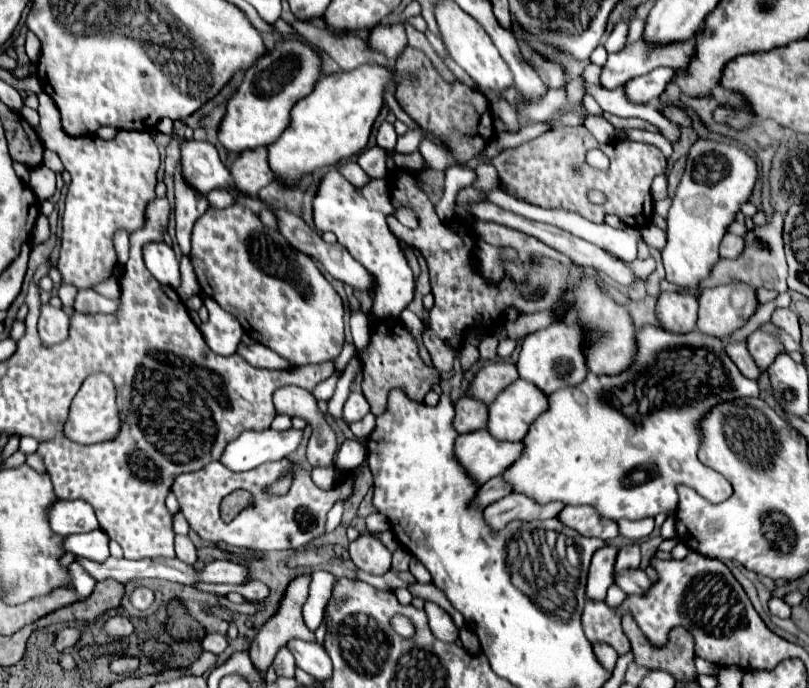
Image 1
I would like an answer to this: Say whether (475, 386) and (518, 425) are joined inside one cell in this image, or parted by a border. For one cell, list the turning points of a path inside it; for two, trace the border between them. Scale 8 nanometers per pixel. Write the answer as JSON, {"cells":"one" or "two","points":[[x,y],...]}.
{"cells":"two","points":[[488,405],[491,405],[507,386],[510,386],[520,377]]}

